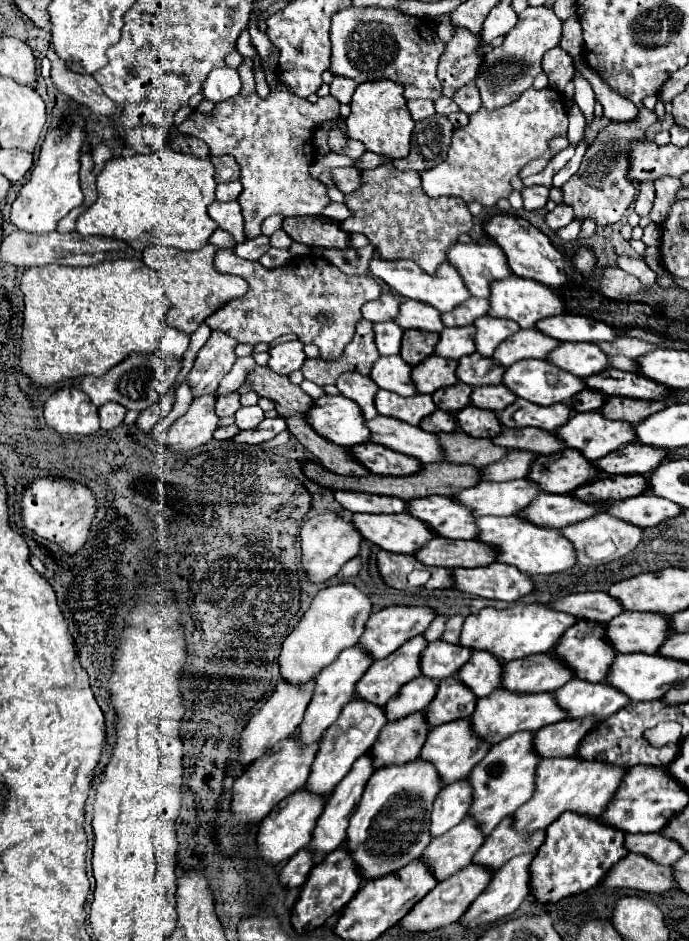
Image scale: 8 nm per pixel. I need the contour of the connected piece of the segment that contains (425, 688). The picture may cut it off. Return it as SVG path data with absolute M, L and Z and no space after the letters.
M426 675L416 677L414 681L406 683L390 703L386 703L386 717L398 719L398 715L406 715L410 711L424 711L438 691L438 683Z

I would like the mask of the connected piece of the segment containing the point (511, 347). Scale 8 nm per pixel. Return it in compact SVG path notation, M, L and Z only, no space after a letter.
M520 329L518 335L512 335L506 343L498 345L492 359L504 367L510 367L522 359L546 359L546 355L558 345L560 341L554 341L554 337L544 335L540 329Z

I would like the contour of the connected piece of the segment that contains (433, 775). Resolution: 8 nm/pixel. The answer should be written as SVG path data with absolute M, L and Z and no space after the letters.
M420 757L410 763L380 767L370 777L362 801L350 817L346 839L354 861L364 871L364 879L378 879L394 873L424 853L432 841L430 811L442 787L444 783L436 767Z

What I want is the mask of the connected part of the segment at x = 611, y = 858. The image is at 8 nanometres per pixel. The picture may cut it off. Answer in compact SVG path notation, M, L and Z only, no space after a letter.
M572 811L562 813L560 819L546 829L546 841L530 865L532 893L538 901L558 901L566 895L576 895L598 885L612 869L612 865L628 855L624 837L624 831L606 827L606 823L602 823L598 817L578 815Z

